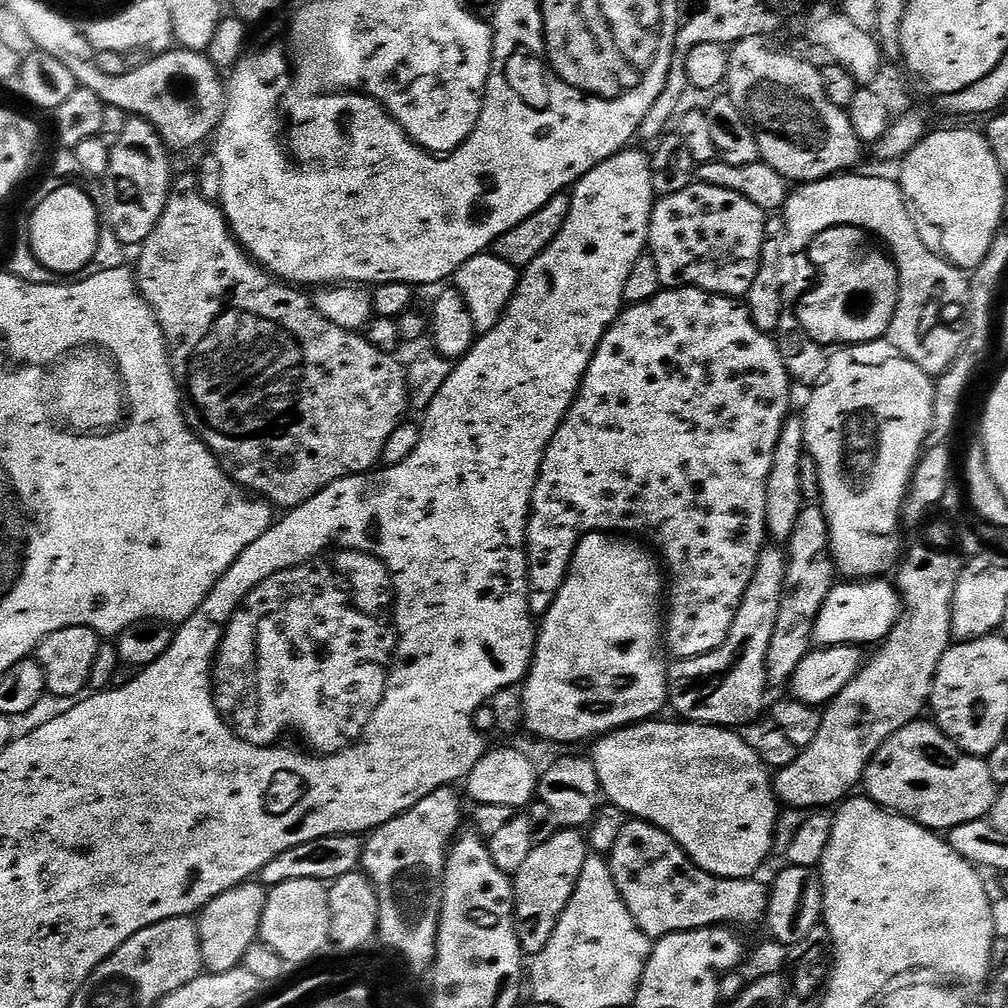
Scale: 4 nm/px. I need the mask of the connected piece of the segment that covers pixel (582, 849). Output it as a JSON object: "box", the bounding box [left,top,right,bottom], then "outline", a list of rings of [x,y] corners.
{"box":[514,828,589,957],"outline":[[[561,828],[554,838],[546,838],[546,842],[530,850],[530,858],[514,877],[516,933],[521,953],[534,957],[550,942],[550,934],[554,934],[554,926],[558,926],[558,918],[562,918],[562,910],[566,910],[578,886],[578,874],[582,874],[589,855],[585,833],[575,828]]]}

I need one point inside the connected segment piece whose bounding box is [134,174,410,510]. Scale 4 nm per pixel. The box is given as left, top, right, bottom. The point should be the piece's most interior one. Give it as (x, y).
(288, 403)

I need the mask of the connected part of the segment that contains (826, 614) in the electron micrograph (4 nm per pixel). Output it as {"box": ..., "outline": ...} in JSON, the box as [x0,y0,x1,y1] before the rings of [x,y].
{"box":[812,578,902,646],"outline":[[[888,578],[852,580],[833,584],[822,610],[812,624],[815,643],[820,646],[830,644],[855,644],[857,646],[879,645],[890,634],[898,622],[902,611],[902,601],[895,583]]]}

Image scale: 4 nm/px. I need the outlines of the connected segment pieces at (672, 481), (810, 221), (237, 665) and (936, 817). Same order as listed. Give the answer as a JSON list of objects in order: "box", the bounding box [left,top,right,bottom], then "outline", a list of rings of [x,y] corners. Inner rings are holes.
[{"box":[526,288,794,660],"outline":[[[670,288],[661,290],[657,296],[650,298],[650,302],[625,307],[619,318],[609,326],[600,345],[596,347],[594,358],[580,382],[579,390],[576,391],[576,401],[564,415],[564,421],[558,426],[542,458],[538,482],[532,495],[532,511],[528,513],[526,545],[528,610],[533,617],[543,617],[544,613],[550,610],[566,578],[574,550],[583,536],[592,532],[649,536],[653,544],[651,547],[662,557],[667,575],[670,577],[670,595],[666,600],[667,651],[671,655],[673,652],[676,660],[693,660],[695,656],[712,652],[718,646],[722,646],[722,642],[726,642],[730,634],[736,611],[750,586],[750,578],[754,578],[760,554],[766,547],[766,482],[770,478],[770,466],[774,462],[774,446],[778,446],[782,426],[790,415],[788,399],[792,396],[792,388],[794,389],[794,384],[782,362],[779,343],[769,333],[754,326],[747,303],[739,299],[715,296],[712,292],[703,292],[697,288]]]},{"box":[782,174,969,376],"outline":[[[837,174],[826,180],[815,180],[812,184],[801,184],[789,195],[782,209],[788,231],[787,243],[800,250],[807,249],[818,234],[840,225],[858,227],[872,236],[881,236],[888,243],[887,251],[894,257],[900,273],[895,343],[917,363],[924,365],[928,376],[941,376],[964,345],[969,277],[949,264],[939,251],[928,249],[927,242],[916,229],[914,213],[895,179],[852,175],[856,174]]]},{"box":[212,550,396,754],"outline":[[[332,550],[327,554],[321,554],[314,560],[309,560],[307,564],[299,564],[290,570],[282,570],[278,574],[270,574],[270,578],[266,578],[266,582],[262,582],[258,586],[254,586],[254,590],[250,590],[250,594],[240,603],[239,610],[230,618],[230,622],[224,631],[224,637],[220,643],[220,648],[216,652],[216,659],[212,665],[212,691],[216,698],[216,708],[220,712],[220,716],[228,723],[232,733],[238,737],[239,740],[250,742],[254,746],[262,746],[263,748],[275,745],[276,740],[284,731],[289,728],[292,732],[297,732],[306,743],[307,747],[316,754],[331,754],[334,752],[342,752],[346,748],[351,748],[353,744],[357,743],[363,737],[366,726],[370,722],[370,718],[374,714],[374,710],[378,710],[378,706],[384,697],[384,691],[388,685],[388,674],[392,667],[392,661],[396,654],[396,630],[394,627],[394,589],[392,586],[392,573],[388,571],[388,567],[379,560],[376,556],[371,556],[369,552],[354,552],[351,550]]]},{"box":[862,720,998,834],"outline":[[[926,720],[902,726],[882,745],[864,771],[862,788],[867,799],[881,808],[944,834],[966,822],[985,819],[998,789],[990,778],[987,759],[961,752],[935,723]]]}]

